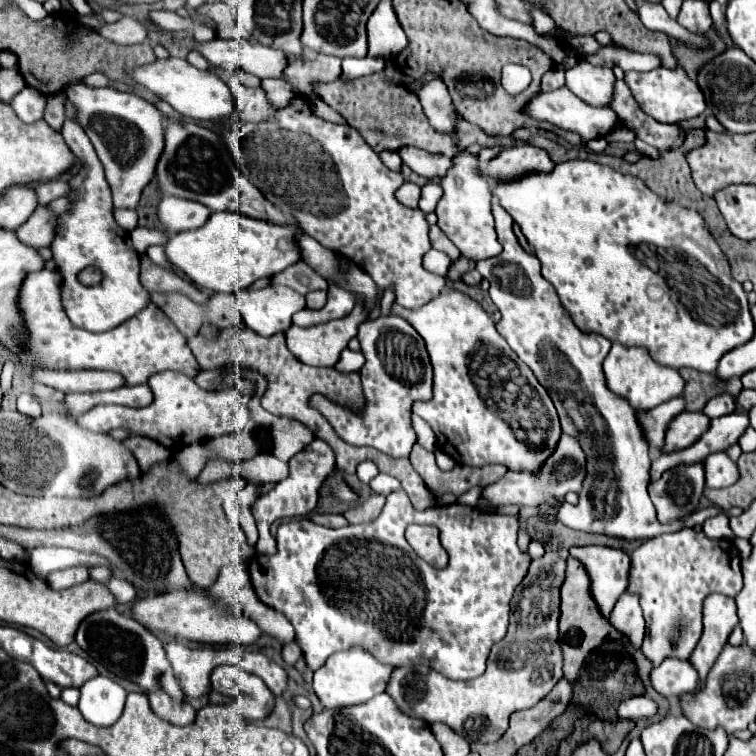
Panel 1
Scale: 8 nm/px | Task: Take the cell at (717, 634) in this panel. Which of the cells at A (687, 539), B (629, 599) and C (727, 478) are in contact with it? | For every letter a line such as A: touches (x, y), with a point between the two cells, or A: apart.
A: touches (702, 617)
B: apart
C: apart

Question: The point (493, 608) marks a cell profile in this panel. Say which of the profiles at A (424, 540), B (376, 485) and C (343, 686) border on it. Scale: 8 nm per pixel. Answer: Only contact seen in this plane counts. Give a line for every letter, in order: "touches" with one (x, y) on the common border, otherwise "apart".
A: touches (439, 541)
B: touches (393, 491)
C: touches (361, 646)

